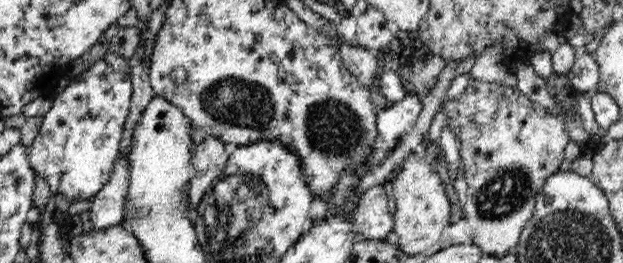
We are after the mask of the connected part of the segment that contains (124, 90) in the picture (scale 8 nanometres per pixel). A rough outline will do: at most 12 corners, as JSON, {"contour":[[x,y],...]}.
{"contour":[[129,58],[75,76],[28,148],[54,195],[94,199],[118,157]]}

